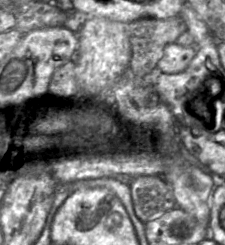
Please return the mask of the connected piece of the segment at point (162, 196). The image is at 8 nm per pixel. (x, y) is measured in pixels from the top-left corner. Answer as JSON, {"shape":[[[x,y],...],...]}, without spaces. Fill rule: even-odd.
{"shape":[[[140,176],[129,188],[135,214],[144,224],[176,207],[172,190],[162,177]]]}

